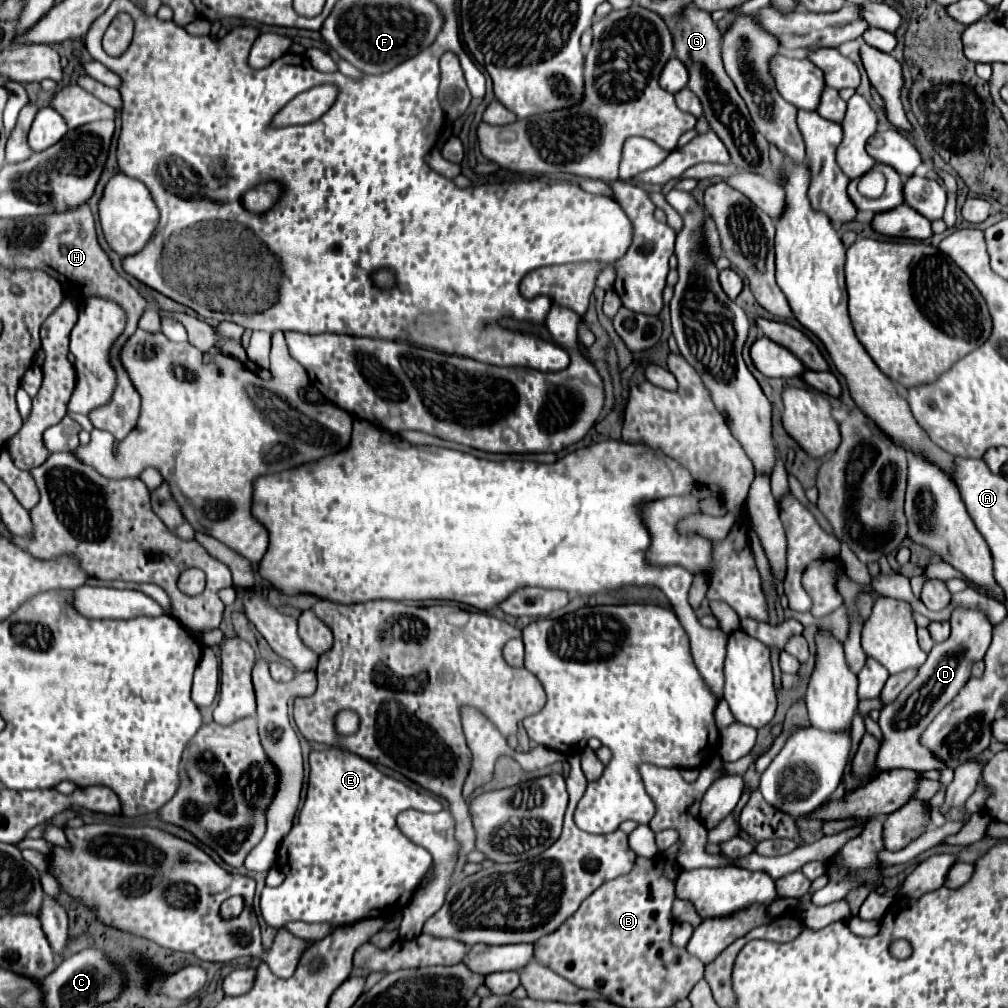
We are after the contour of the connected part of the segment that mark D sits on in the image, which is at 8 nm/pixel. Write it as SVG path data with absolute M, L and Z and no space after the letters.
M956 610L952 614L952 634L948 640L936 644L932 648L932 652L928 654L928 660L920 666L918 676L896 696L896 700L892 700L890 704L886 704L880 710L880 730L882 730L882 742L880 742L880 750L878 750L878 758L876 758L876 772L870 776L876 778L880 772L888 772L888 770L896 770L896 768L908 768L908 770L938 770L940 772L940 792L936 792L936 796L932 798L932 806L934 812L938 812L938 808L944 804L944 796L946 796L946 788L952 782L952 768L948 768L948 764L944 760L938 760L926 746L920 744L920 732L924 732L928 728L928 724L936 718L936 714L946 708L956 694L966 686L966 682L970 680L970 670L974 666L974 662L982 660L988 646L990 646L990 638L992 638L992 624L986 620L986 616L982 612L976 610Z

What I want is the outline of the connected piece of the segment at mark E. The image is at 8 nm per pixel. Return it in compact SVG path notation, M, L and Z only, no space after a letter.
M328 748L310 752L310 778L304 806L298 816L298 824L292 826L288 836L278 848L276 868L286 874L286 880L276 888L264 888L260 898L260 910L268 926L282 928L288 922L330 922L330 924L352 924L374 910L388 910L396 902L396 910L402 910L422 876L432 864L432 856L422 846L410 842L396 826L398 812L408 808L424 812L440 812L442 806L432 794L418 792L406 784L382 774L372 762L344 750Z

